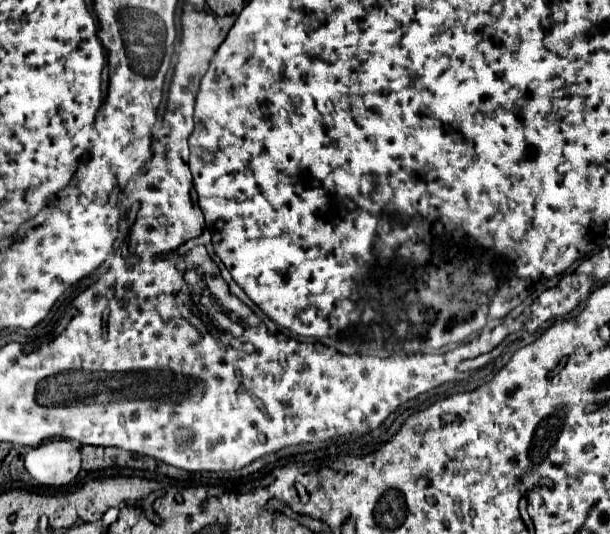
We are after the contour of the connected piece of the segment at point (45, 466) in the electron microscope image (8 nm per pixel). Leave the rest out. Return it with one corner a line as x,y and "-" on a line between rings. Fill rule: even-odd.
49,440
27,452
25,468
39,484
65,486
79,474
81,452
71,440

